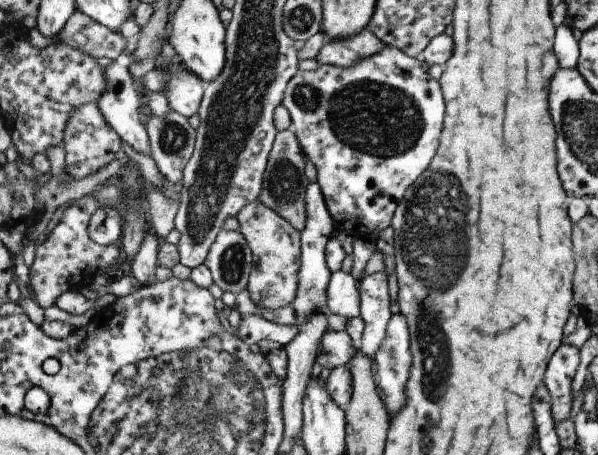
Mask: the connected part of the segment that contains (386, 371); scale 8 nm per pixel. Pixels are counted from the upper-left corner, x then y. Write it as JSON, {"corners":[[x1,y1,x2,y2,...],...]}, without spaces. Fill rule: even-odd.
{"corners":[[397,313,389,322,387,335,381,349,374,357,375,365,375,381,378,385,378,391,382,397,382,402,387,407,391,420,395,419,405,408,408,402,408,383,410,380,409,370,413,364,413,354,411,352,411,334,409,334,408,319,405,314]]}

